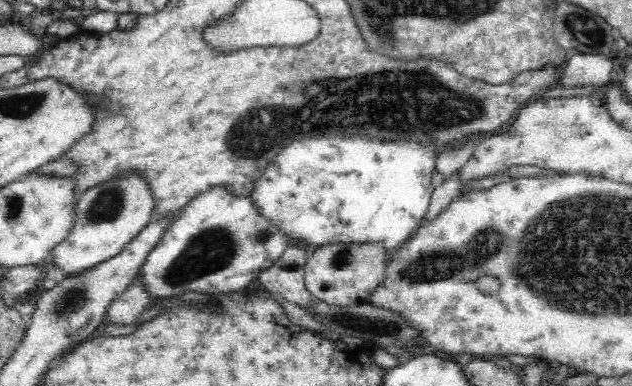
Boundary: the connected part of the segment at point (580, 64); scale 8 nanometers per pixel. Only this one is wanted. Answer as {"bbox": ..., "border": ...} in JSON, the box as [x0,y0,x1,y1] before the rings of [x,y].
{"bbox":[557,54,613,90],"border":[[[574,54],[567,62],[557,88],[561,87],[591,87],[594,90],[610,86],[610,76],[613,72],[611,58],[603,54]]]}

